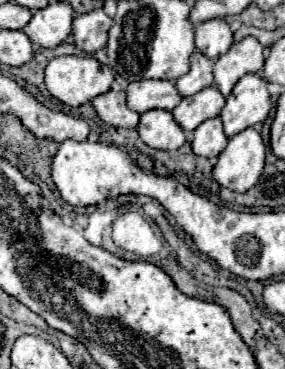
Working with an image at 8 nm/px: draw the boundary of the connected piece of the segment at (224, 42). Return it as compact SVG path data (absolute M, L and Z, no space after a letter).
M212 18L196 26L196 50L216 60L234 44L234 32L224 18Z

